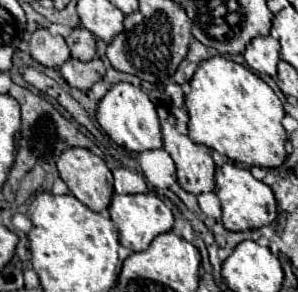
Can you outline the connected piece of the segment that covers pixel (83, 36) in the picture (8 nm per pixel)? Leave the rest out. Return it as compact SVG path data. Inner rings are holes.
M74 28L74 32L66 38L66 44L72 52L72 58L80 62L90 62L96 56L96 40L86 28Z

